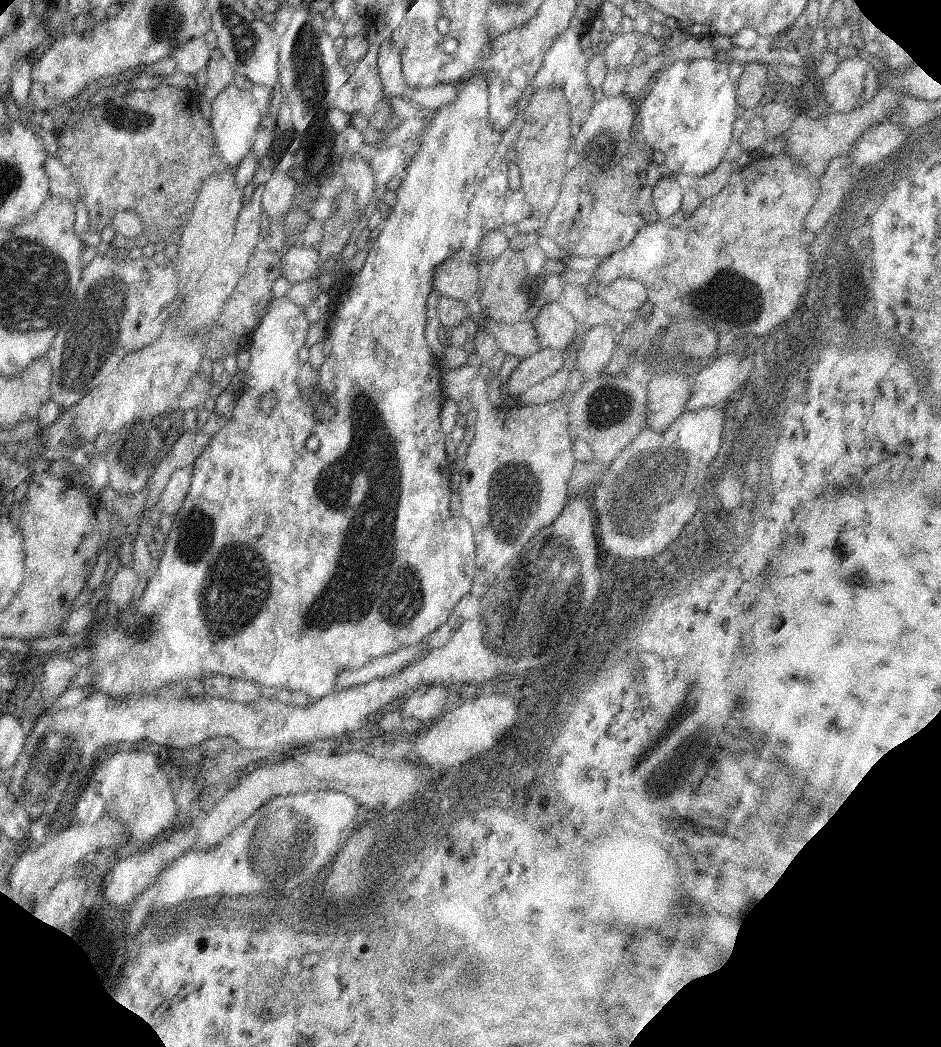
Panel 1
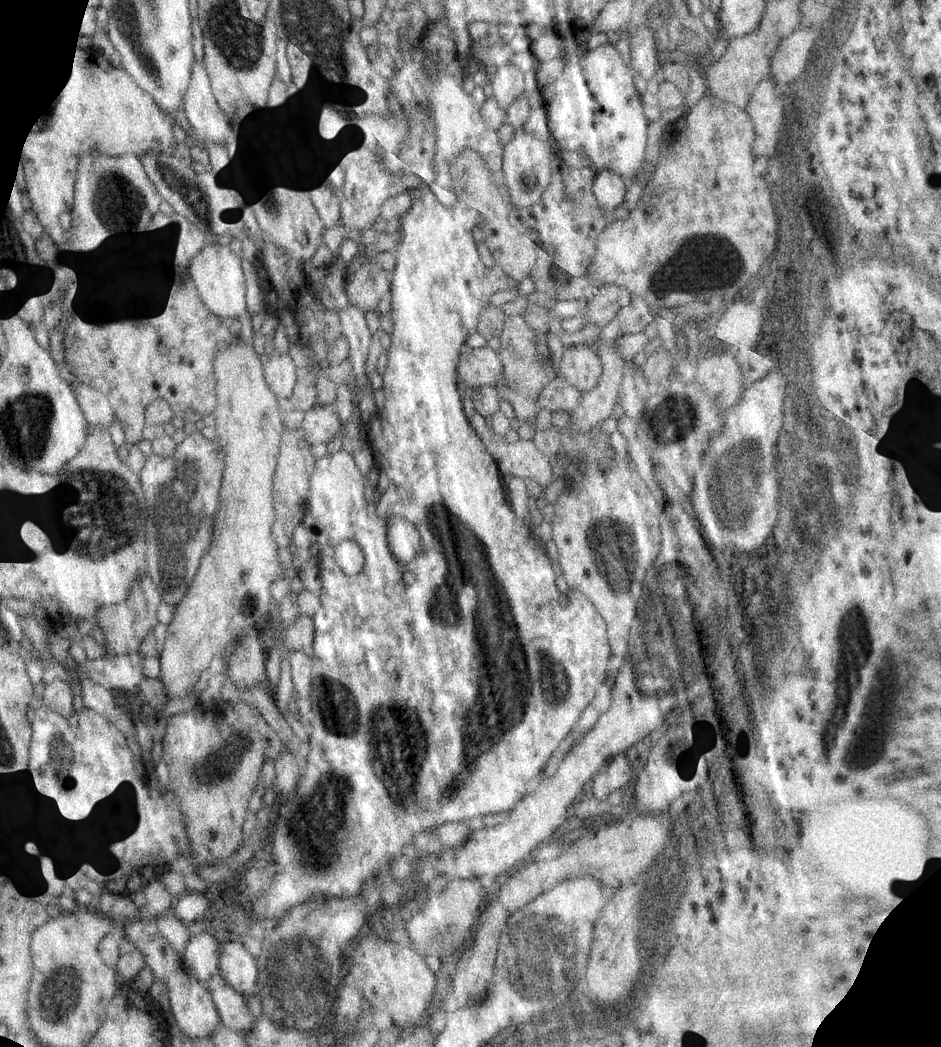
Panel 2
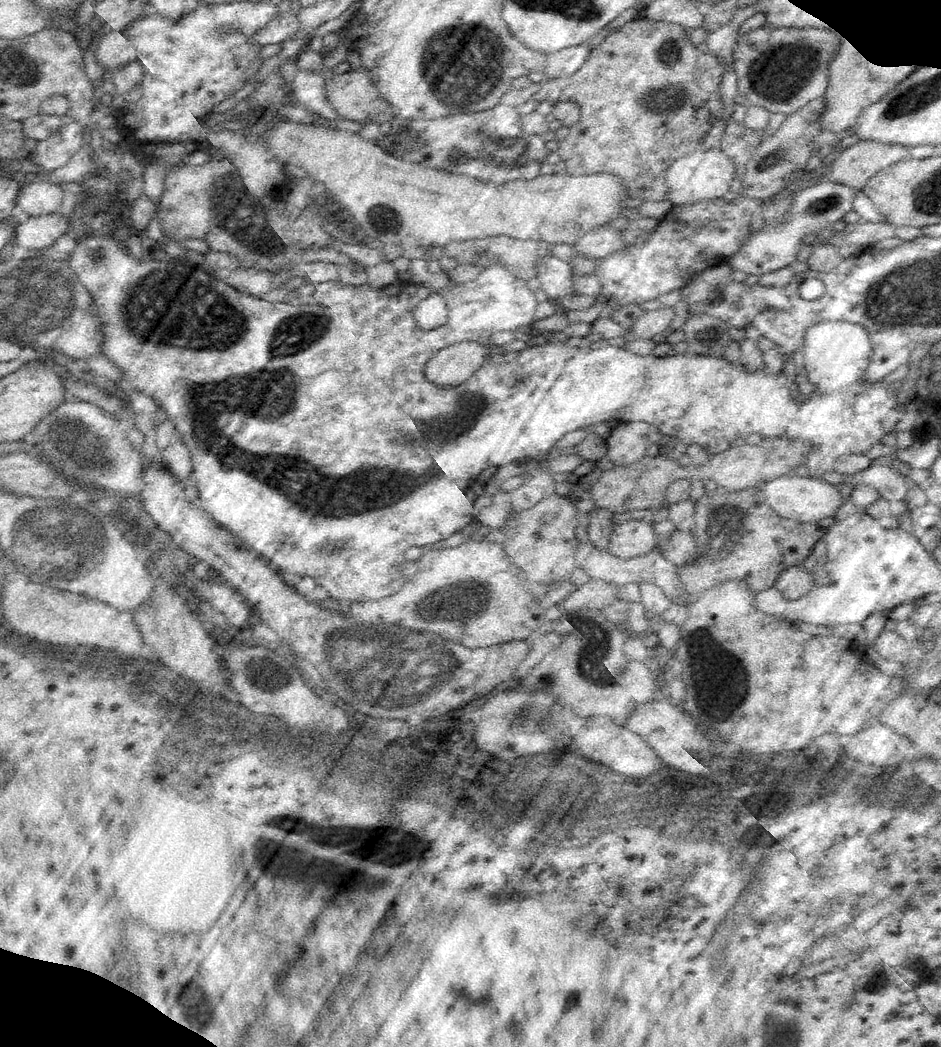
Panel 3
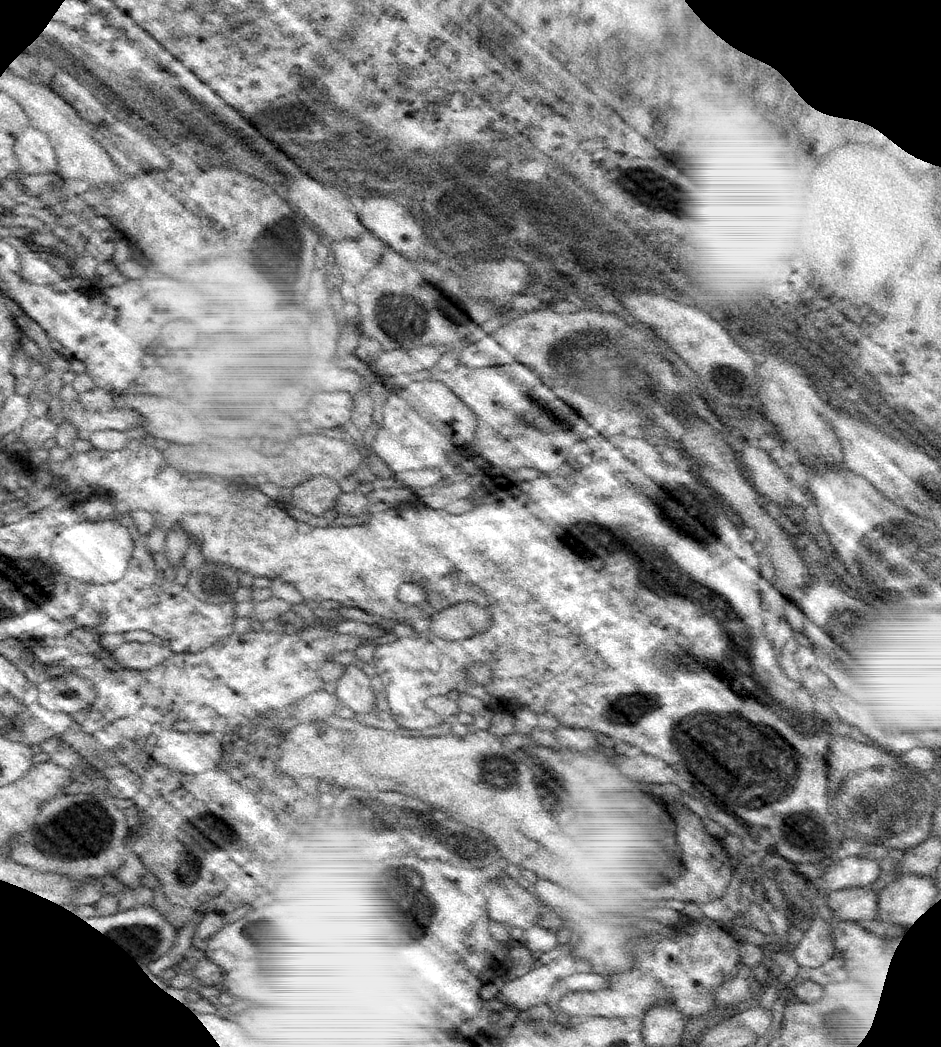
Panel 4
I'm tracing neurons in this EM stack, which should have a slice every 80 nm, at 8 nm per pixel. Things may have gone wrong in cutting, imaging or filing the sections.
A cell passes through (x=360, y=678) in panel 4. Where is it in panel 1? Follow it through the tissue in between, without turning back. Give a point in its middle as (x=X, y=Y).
(x=298, y=261)

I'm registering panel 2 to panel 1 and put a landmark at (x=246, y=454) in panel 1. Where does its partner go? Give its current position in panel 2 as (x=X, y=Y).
(x=350, y=612)

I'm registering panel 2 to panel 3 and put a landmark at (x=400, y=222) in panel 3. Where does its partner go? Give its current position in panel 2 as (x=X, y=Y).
(x=257, y=586)

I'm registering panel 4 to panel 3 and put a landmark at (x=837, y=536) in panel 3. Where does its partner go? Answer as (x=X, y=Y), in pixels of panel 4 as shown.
(x=130, y=367)

